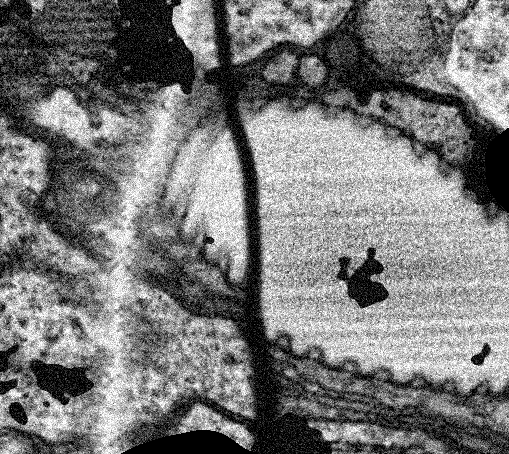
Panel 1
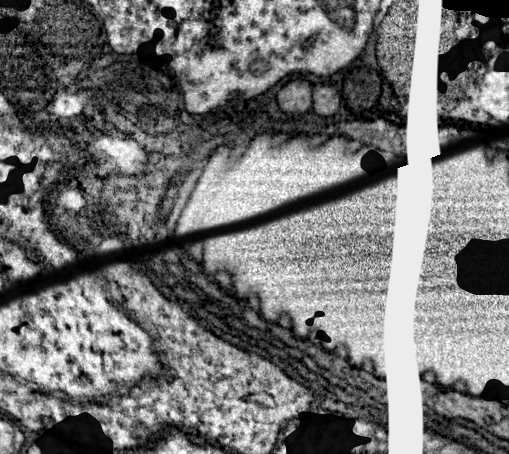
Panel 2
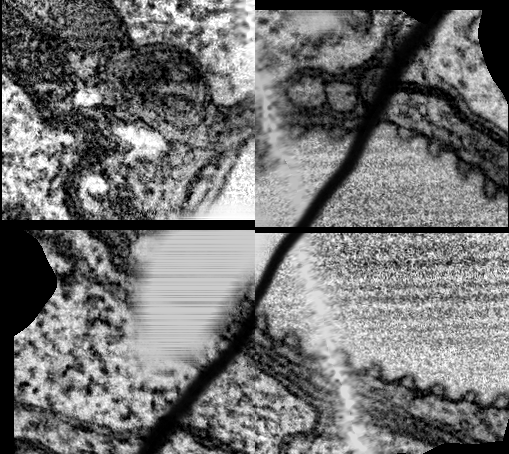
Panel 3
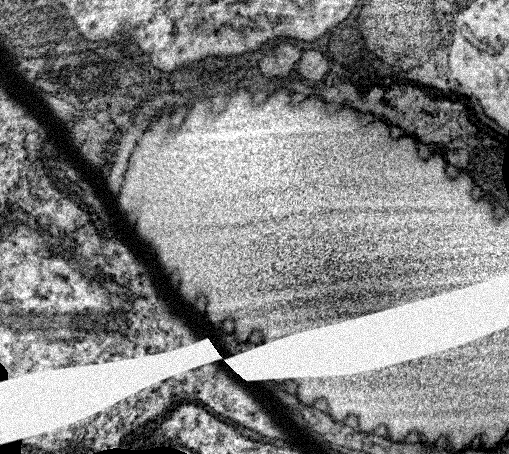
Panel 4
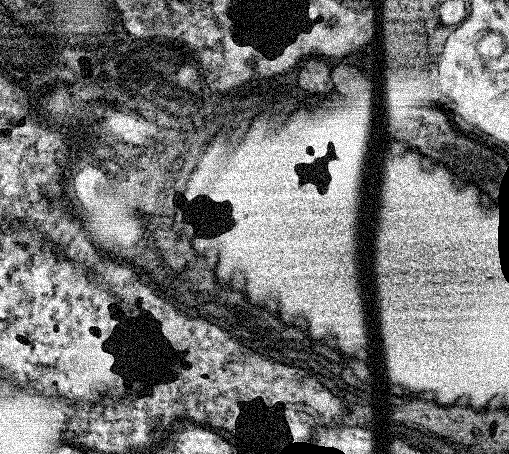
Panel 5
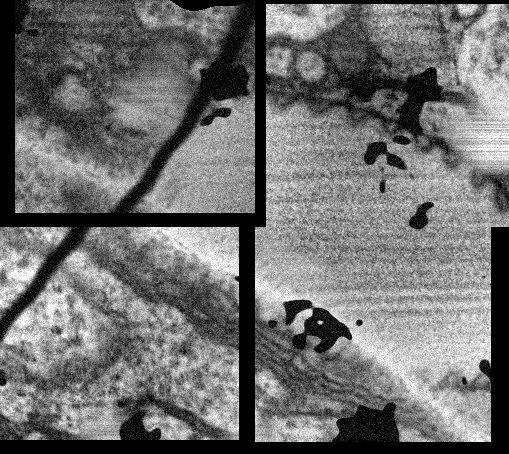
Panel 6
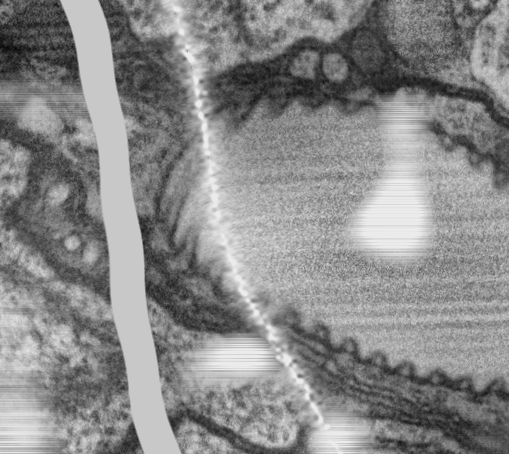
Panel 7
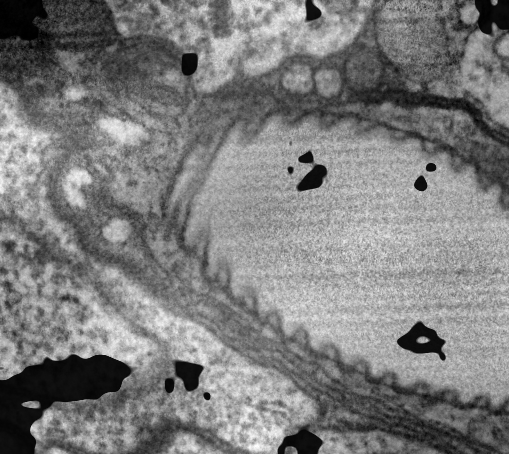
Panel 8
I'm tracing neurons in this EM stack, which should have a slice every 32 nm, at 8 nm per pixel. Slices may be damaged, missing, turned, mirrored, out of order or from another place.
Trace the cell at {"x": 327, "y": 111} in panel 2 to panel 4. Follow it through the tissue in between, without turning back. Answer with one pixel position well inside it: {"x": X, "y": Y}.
{"x": 315, "y": 65}

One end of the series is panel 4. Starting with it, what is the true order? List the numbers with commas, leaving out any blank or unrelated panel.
4, 1, 7, 6, 5, 8, 3, 2

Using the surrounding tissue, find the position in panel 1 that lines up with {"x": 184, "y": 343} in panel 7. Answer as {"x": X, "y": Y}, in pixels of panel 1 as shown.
{"x": 194, "y": 329}

